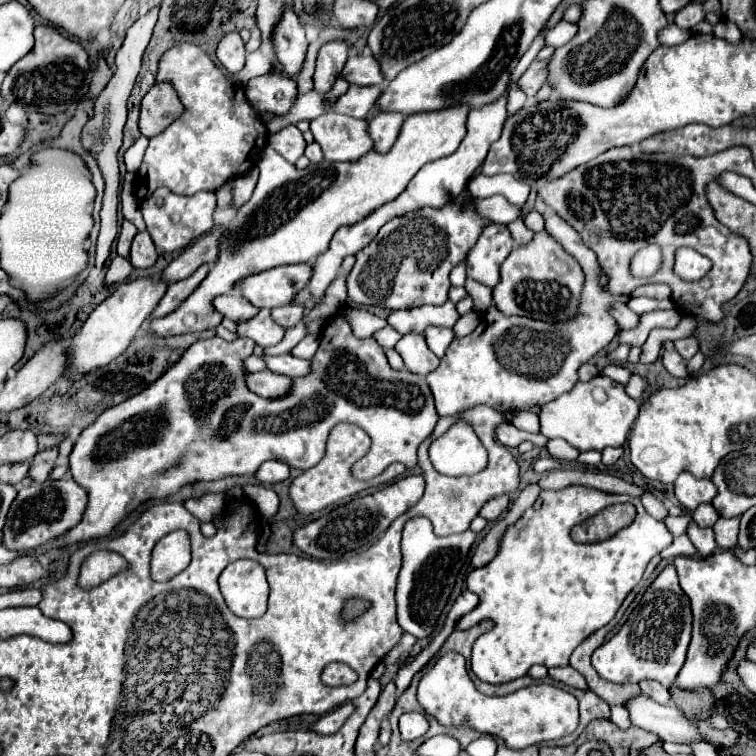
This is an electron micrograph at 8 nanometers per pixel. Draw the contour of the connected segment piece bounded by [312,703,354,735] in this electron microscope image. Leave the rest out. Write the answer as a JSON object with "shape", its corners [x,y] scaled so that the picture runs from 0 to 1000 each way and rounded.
{"shape":[[[463,930],[439,938],[437,943],[426,946],[421,954],[413,956],[413,967],[421,970],[421,972],[439,972],[439,970],[444,970],[466,940],[468,940],[468,935]]]}

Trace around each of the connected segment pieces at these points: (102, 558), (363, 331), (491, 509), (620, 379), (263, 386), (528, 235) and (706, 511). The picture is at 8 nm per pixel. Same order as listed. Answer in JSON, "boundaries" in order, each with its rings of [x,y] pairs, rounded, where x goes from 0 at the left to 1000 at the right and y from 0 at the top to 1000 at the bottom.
{"boundaries":[[[[140,726],[124,729],[122,734],[116,734],[108,742],[103,774],[108,779],[127,776],[127,774],[138,771],[140,766],[146,766],[148,761],[153,761],[156,755],[164,755],[164,750],[167,750],[167,742],[156,731],[148,731]]],[[[471,409],[460,414],[466,422],[466,435],[474,446],[492,446],[497,438],[503,438],[505,433],[511,433],[511,422],[484,411],[484,409]]],[[[661,655],[661,657],[653,657],[653,660],[643,663],[643,665],[640,665],[640,671],[635,673],[635,684],[646,687],[646,689],[656,689],[656,687],[667,679],[667,673],[669,673],[672,663],[675,663],[675,660],[672,660],[672,655]]],[[[804,483],[799,488],[799,496],[804,496],[810,504],[815,504],[820,509],[828,509],[831,507],[831,499],[833,499],[833,491],[825,488],[825,485],[820,485],[820,483]]],[[[352,488],[344,493],[325,496],[325,512],[344,525],[373,525],[373,522],[378,522],[384,509],[386,509],[386,499],[365,496]]],[[[683,290],[680,295],[675,295],[672,303],[677,306],[677,313],[680,313],[683,324],[696,324],[696,321],[701,321],[704,313],[706,313],[706,308],[693,298],[690,290]]],[[[934,665],[931,671],[923,671],[923,673],[915,679],[915,687],[918,687],[926,697],[942,697],[942,694],[950,689],[950,679],[947,679],[947,673],[944,673],[939,665]]]]}

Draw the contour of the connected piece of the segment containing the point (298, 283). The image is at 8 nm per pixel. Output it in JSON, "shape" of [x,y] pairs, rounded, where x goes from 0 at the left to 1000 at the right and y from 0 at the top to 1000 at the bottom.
{"shape":[[[405,348],[373,351],[317,369],[312,374],[312,382],[336,406],[362,409],[381,403],[386,398],[386,390],[392,390],[397,380],[407,377],[410,366],[413,366],[413,353]]]}

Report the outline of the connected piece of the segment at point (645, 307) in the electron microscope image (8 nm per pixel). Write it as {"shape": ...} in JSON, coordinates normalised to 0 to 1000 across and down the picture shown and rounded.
{"shape":[[[847,392],[835,394],[831,398],[829,405],[844,417],[849,417],[865,411],[865,409],[892,409],[892,398],[889,398],[889,396],[868,398],[868,396]]]}

